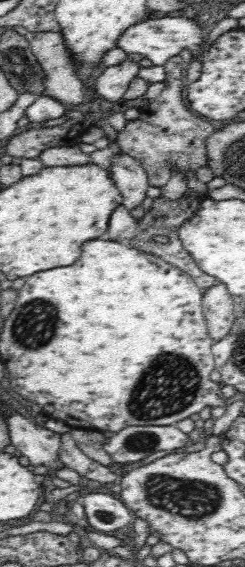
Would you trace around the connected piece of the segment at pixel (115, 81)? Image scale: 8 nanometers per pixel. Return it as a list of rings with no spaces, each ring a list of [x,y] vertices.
[[[128,56],[112,67],[103,67],[96,79],[95,91],[106,101],[120,102],[132,79],[138,77],[139,70],[140,65],[132,62]]]

